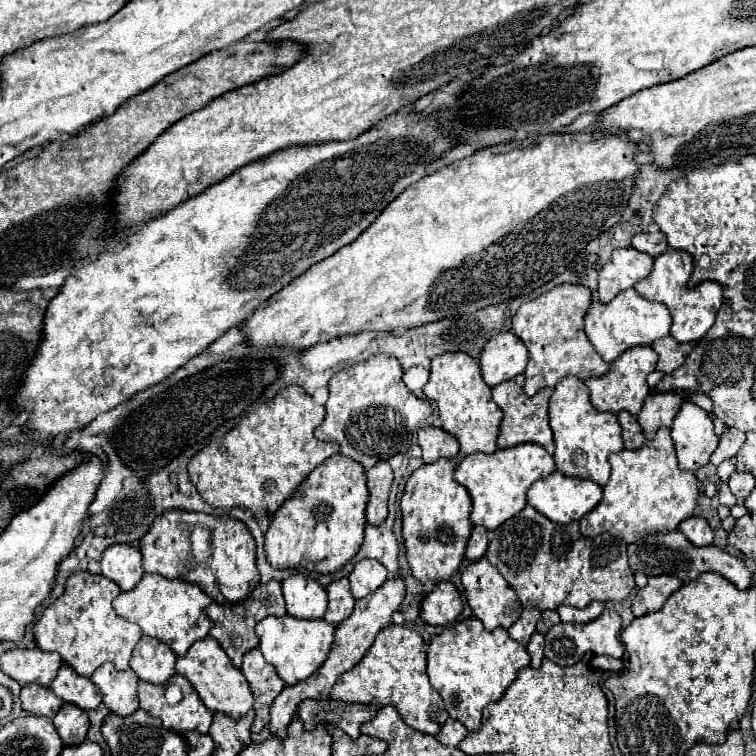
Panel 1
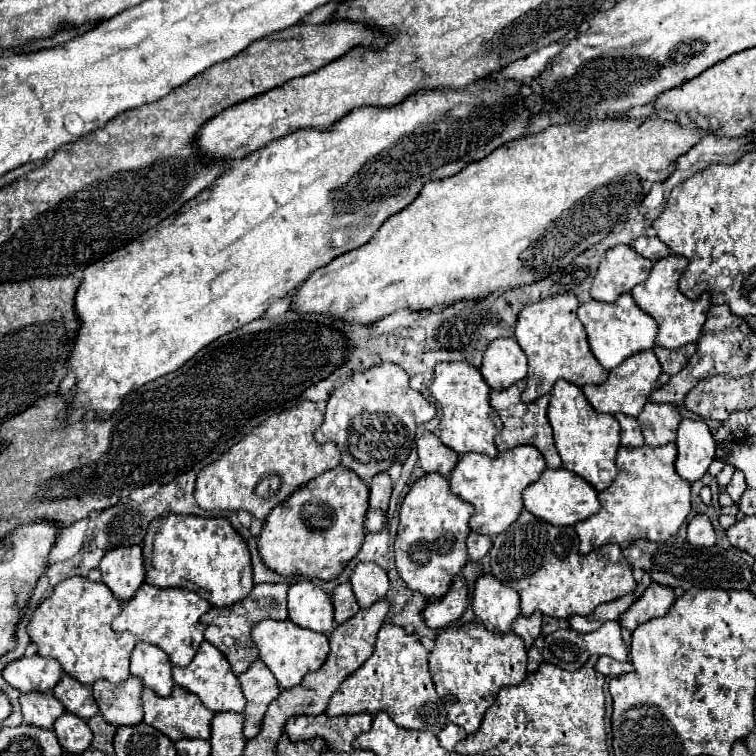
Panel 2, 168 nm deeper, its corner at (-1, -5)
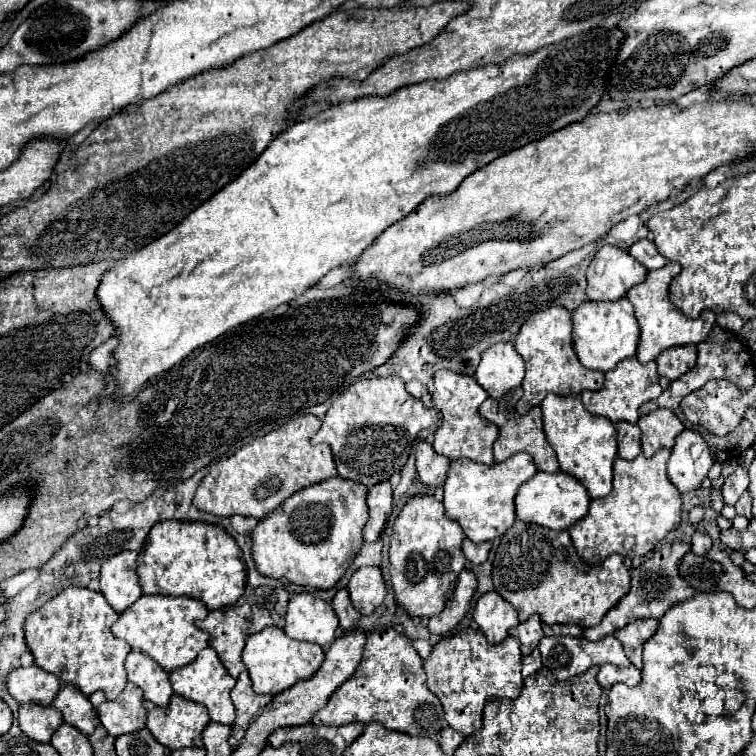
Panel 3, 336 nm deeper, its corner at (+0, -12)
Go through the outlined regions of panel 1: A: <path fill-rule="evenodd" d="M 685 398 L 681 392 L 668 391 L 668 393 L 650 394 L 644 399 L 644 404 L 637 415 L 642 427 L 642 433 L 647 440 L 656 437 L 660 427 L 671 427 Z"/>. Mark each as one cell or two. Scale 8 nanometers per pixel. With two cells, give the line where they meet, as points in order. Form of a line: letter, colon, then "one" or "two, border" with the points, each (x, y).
A: one

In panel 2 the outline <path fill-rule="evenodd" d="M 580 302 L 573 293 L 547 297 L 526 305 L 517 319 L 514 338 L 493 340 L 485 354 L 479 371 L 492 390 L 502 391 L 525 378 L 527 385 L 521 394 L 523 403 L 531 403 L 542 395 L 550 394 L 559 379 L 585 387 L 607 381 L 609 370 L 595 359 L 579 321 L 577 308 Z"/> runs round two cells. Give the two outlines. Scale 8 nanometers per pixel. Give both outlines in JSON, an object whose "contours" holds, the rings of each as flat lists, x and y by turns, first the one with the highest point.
{"contours":[[[573,293,547,297,526,305,517,319,514,338,523,349,528,360,527,385,521,394,523,403,531,403,542,395,550,394,559,379,585,387,600,385,607,381,609,370,595,359,586,335,579,321,577,308,580,302]],[[498,338,487,346,479,371,492,390,502,391,527,376,528,360,515,338]]]}

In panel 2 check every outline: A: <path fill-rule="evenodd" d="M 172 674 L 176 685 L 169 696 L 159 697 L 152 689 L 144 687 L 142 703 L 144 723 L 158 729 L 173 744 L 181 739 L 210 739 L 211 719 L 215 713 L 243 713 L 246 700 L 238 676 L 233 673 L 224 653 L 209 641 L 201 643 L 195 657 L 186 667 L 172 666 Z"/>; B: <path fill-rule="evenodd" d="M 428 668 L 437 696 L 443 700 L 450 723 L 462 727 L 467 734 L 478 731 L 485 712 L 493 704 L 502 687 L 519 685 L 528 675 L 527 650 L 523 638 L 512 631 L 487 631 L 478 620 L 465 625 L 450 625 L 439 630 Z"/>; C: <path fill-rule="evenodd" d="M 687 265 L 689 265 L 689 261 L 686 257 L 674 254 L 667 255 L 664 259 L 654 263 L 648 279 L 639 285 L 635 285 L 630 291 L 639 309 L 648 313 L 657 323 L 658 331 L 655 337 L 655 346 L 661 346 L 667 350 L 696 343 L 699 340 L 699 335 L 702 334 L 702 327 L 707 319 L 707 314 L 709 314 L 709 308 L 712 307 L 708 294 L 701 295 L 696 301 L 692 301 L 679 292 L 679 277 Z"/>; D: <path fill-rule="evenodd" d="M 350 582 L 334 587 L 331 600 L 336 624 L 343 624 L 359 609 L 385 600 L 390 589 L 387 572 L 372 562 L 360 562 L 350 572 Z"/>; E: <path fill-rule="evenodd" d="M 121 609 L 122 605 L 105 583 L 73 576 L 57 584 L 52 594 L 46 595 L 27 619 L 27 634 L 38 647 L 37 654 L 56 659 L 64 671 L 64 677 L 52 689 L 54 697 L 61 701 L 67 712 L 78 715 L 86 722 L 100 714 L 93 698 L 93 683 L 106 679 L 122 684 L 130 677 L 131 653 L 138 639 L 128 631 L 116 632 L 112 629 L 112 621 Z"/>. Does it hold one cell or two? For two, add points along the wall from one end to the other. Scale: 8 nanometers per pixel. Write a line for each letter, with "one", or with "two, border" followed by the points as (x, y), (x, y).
A: two, border (176, 685), (178, 684), (192, 692), (214, 713)
B: one
C: one
D: two, border (350, 582), (354, 597), (362, 608)
E: two, border (64, 674), (70, 674), (77, 680), (91, 686)

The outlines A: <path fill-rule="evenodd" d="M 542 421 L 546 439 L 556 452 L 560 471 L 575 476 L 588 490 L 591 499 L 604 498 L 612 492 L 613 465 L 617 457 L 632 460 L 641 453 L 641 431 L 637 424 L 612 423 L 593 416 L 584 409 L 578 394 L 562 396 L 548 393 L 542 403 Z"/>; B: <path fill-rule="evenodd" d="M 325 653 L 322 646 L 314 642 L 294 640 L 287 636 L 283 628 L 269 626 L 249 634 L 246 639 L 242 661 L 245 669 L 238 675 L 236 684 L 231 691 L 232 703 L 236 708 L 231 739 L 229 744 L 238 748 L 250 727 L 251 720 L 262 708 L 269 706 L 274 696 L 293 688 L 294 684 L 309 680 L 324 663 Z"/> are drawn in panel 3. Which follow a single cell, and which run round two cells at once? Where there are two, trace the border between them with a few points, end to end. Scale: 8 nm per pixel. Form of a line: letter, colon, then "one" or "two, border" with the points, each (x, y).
A: two, border (615, 423), (616, 440), (617, 456)
B: two, border (245, 668), (251, 680), (251, 687), (258, 693), (268, 693), (272, 697)

